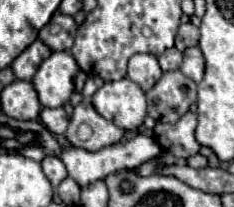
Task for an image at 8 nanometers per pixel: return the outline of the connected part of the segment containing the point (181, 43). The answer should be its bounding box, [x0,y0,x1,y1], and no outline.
[175,23,199,51]

